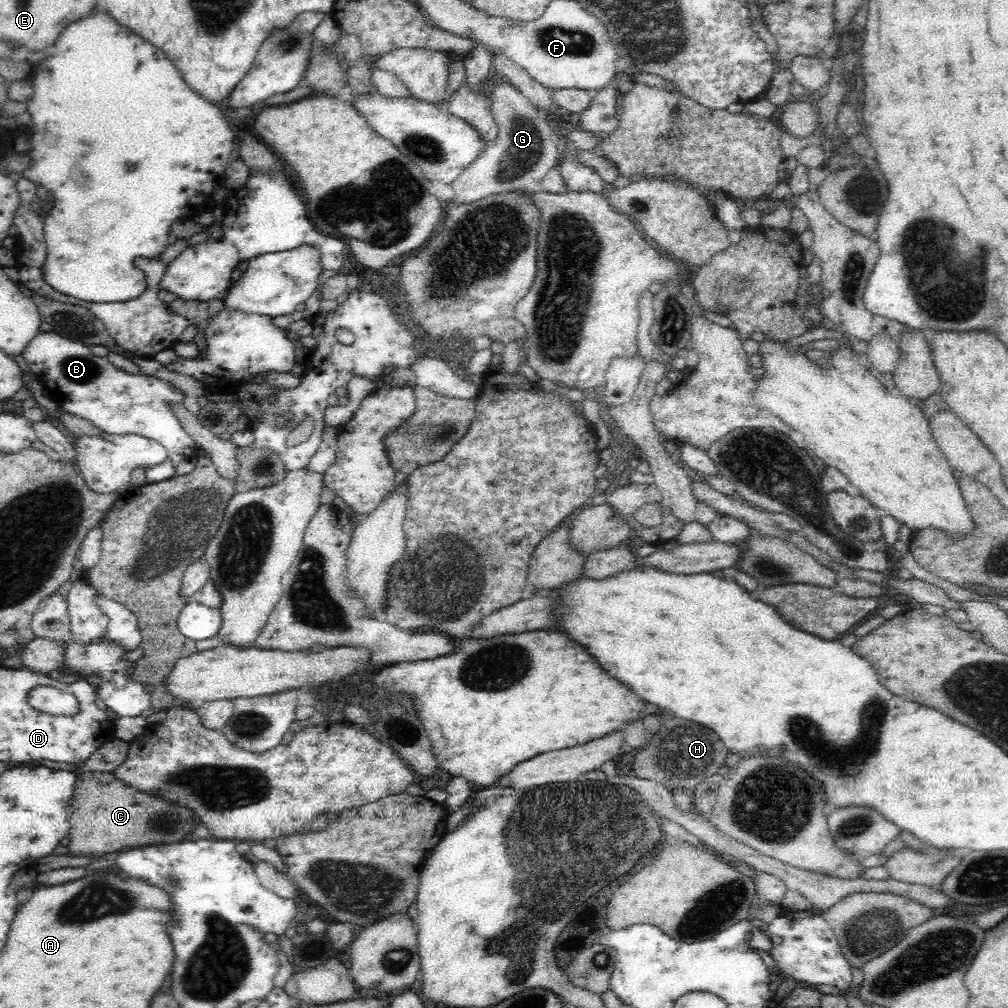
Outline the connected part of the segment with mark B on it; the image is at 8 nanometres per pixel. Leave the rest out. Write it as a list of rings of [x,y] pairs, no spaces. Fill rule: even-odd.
[[[44,332],[34,338],[21,354],[28,362],[30,370],[46,384],[53,394],[55,402],[62,412],[76,417],[85,418],[92,425],[110,435],[140,435],[158,442],[167,450],[167,457],[160,465],[144,466],[146,485],[160,484],[176,478],[176,467],[182,460],[197,458],[200,447],[184,430],[183,424],[176,418],[175,406],[182,405],[184,392],[169,381],[143,374],[129,373],[115,367],[106,357],[95,356],[87,346],[63,338],[54,332]]]

